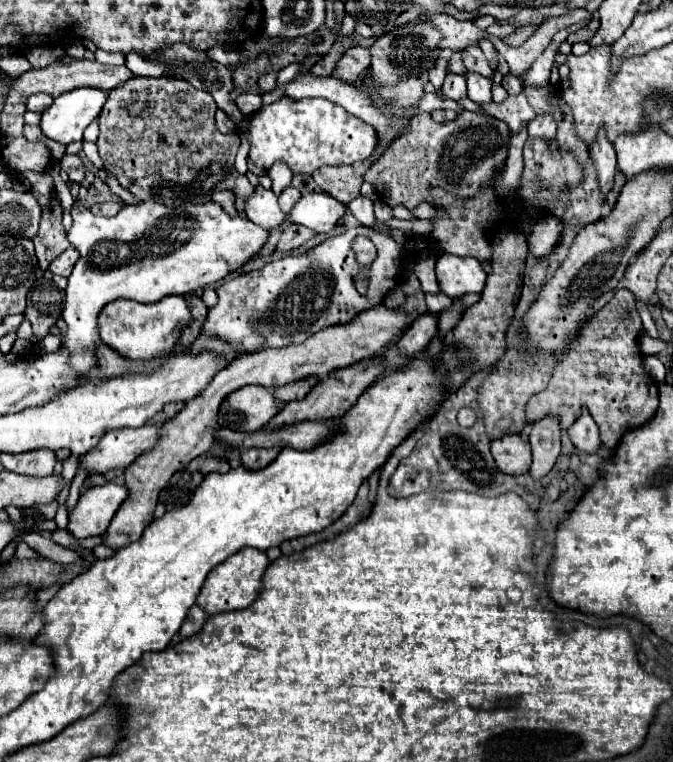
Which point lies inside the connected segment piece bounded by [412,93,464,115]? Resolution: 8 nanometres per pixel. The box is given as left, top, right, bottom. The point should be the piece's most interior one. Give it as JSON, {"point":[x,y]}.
{"point":[430,101]}

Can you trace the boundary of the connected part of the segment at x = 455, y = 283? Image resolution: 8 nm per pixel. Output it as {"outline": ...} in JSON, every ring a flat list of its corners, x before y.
{"outline":[[442,253,436,263,436,275,442,293,456,299,466,293,480,293,486,283,486,271,474,257]]}

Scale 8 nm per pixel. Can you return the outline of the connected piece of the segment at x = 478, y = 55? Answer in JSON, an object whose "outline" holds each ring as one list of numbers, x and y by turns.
{"outline":[[470,45,466,49,462,49,462,61,466,65,468,71,474,71,474,73,480,73,484,77,492,77,492,69,488,65,488,61,484,59,484,53,480,51,478,45]]}

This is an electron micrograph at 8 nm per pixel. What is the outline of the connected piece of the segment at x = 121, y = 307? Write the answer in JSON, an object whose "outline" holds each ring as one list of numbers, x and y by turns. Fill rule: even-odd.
{"outline":[[168,295,156,303,138,303,128,299,116,299,108,303,100,317,100,339,118,351,126,359,140,359,140,361,152,361,156,357,168,355,174,351,180,333,186,325,190,325,192,315,186,307,184,297,180,295]]}

